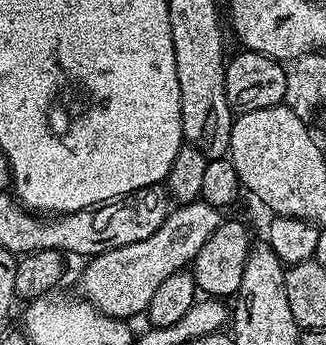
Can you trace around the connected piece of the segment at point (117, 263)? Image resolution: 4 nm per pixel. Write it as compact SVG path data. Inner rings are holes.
M203 200L177 205L154 236L89 257L80 278L79 293L111 318L132 320L135 314L143 315L154 291L168 277L174 276L174 272L191 267L198 252L202 252L202 244L218 232L222 221L220 214L221 207L211 206Z

